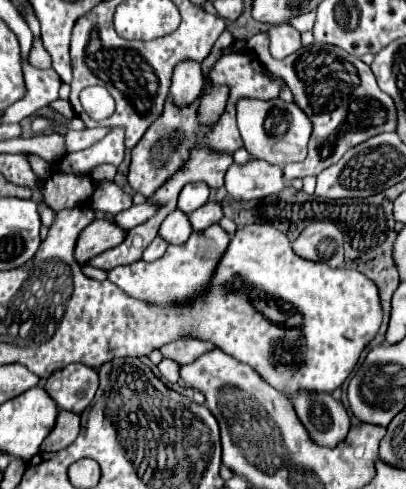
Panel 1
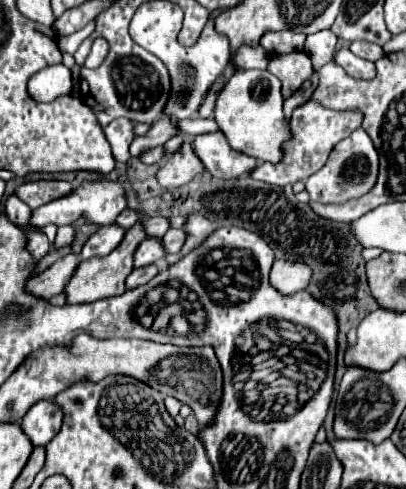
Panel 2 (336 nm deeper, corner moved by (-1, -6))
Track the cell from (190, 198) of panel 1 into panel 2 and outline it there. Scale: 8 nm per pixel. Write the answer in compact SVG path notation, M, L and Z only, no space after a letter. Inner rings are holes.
M145 217L143 225L147 229L147 235L149 237L157 237L157 239L161 239L169 231L169 227L171 227L167 217Z

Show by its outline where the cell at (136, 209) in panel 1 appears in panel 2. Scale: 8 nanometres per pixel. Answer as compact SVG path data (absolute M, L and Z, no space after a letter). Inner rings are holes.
M117 223L105 225L105 227L97 229L97 231L87 239L87 243L83 245L81 259L89 259L89 257L95 257L95 255L107 255L109 251L113 251L113 249L121 243L123 235L125 235L125 229L119 227Z

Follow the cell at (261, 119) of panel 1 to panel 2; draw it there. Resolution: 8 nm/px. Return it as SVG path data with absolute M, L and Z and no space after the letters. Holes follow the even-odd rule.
M249 69L235 73L217 95L215 121L235 151L251 155L261 163L281 161L283 143L291 139L291 127L283 113L281 81L269 71Z

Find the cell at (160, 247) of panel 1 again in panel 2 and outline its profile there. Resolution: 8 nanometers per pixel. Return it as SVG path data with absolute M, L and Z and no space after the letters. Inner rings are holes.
M147 265L147 267L133 269L133 271L131 271L131 275L127 277L127 289L135 289L135 287L139 287L139 285L149 283L157 273L159 273L157 265Z

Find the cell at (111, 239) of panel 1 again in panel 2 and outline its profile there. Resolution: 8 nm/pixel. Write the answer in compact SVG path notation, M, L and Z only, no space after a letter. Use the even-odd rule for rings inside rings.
M69 253L65 257L61 257L57 263L53 263L51 267L47 267L43 273L35 275L33 279L29 279L27 289L33 295L51 299L53 295L61 293L63 287L67 287L69 279L73 277L73 271L79 265L79 255L77 253Z

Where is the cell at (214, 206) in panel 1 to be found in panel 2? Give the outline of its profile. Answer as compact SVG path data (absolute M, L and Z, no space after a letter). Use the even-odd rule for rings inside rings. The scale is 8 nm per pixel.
M169 229L167 235L163 237L163 247L167 253L181 251L183 243L185 243L185 231L183 229Z

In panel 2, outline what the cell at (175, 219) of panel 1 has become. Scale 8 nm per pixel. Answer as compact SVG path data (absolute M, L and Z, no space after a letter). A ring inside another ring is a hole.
M145 239L135 251L135 267L151 265L165 257L165 247L161 247L161 239Z

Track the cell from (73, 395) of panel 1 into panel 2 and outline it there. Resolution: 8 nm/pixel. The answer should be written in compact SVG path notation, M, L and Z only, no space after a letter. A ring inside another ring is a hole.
M53 399L37 401L21 421L21 429L33 441L33 445L45 445L61 429L61 407Z

